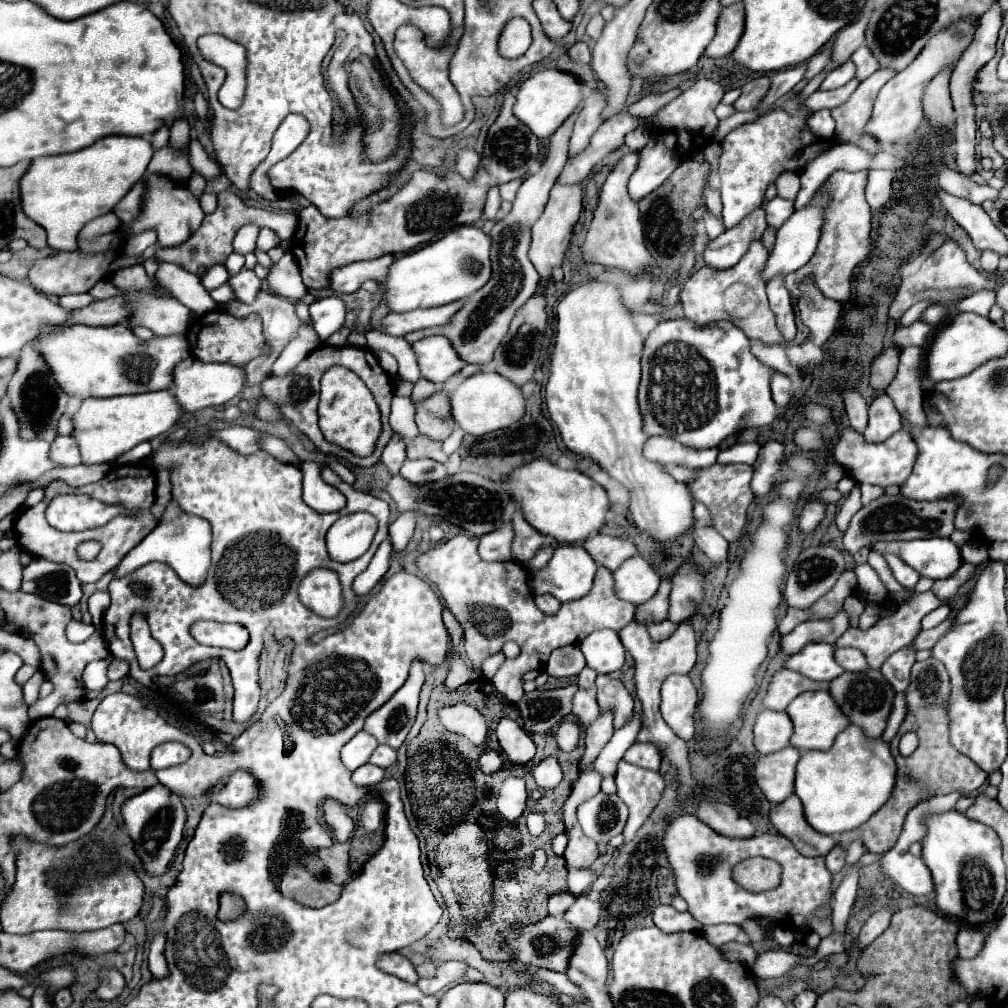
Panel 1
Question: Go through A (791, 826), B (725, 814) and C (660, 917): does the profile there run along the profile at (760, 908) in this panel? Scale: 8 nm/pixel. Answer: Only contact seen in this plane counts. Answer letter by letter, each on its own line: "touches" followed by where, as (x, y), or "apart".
A: touches (796, 848)
B: touches (720, 833)
C: touches (694, 917)

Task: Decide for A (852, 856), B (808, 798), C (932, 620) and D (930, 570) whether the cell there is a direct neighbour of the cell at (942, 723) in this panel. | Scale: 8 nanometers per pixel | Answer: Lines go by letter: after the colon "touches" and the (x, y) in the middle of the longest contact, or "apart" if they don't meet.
A: touches (860, 841)
B: touches (889, 795)
C: apart
D: apart

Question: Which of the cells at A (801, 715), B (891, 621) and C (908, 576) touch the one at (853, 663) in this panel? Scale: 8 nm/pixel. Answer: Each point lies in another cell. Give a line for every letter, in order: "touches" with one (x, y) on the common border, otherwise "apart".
A: apart
B: touches (859, 650)
C: apart

